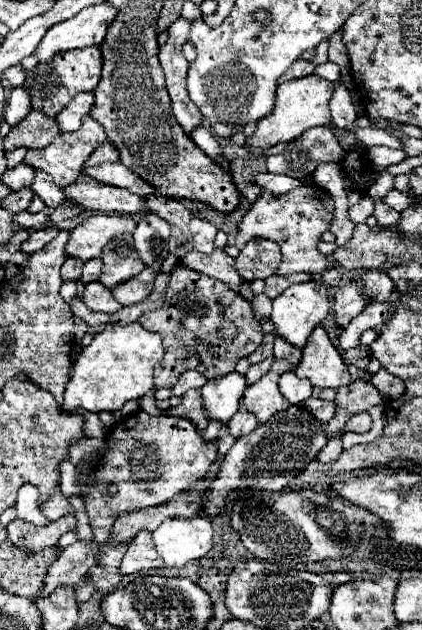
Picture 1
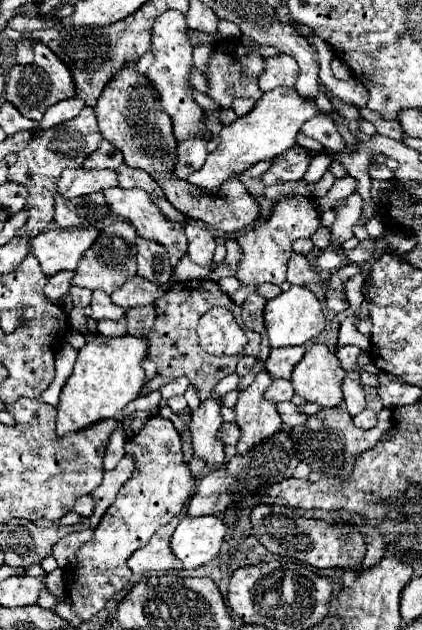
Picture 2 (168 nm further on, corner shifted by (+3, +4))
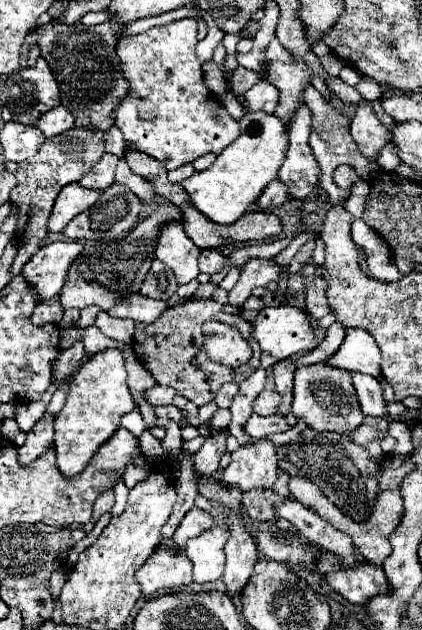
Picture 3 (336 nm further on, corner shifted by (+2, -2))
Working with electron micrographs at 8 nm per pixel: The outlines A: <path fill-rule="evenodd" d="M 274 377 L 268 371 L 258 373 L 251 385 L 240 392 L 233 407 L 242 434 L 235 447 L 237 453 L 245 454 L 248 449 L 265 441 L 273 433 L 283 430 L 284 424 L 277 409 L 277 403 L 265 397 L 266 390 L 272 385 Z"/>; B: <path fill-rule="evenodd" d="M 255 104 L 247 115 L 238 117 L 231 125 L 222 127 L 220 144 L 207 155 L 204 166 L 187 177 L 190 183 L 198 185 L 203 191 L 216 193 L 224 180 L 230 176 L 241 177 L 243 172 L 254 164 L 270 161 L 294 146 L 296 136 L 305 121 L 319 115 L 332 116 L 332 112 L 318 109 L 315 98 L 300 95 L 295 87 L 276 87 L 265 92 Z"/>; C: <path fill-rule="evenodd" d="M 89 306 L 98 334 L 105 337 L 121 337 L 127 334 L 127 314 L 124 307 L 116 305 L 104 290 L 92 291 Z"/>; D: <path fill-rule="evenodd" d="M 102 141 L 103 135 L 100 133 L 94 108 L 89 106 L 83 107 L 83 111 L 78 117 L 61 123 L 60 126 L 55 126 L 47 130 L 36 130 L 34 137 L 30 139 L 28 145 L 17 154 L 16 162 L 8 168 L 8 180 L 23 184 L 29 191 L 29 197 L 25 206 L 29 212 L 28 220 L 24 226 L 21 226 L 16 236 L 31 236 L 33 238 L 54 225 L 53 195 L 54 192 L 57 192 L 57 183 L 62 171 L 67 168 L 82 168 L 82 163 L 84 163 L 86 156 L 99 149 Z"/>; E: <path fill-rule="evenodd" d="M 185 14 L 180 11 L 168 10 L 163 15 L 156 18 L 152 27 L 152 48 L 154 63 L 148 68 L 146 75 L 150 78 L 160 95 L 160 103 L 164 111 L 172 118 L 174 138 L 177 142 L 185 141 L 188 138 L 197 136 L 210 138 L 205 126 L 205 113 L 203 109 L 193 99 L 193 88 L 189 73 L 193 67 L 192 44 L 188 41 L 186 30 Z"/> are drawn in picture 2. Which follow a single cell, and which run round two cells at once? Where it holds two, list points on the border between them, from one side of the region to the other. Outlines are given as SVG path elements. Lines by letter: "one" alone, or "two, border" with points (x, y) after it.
A: one
B: one
C: two, border (125, 314), (116, 320), (107, 318), (95, 320)
D: one
E: one

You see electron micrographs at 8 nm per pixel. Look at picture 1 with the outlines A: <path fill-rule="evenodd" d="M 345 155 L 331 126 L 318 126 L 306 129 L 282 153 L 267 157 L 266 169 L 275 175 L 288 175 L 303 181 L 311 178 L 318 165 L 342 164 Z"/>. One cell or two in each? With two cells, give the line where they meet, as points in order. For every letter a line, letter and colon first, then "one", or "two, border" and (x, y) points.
A: one

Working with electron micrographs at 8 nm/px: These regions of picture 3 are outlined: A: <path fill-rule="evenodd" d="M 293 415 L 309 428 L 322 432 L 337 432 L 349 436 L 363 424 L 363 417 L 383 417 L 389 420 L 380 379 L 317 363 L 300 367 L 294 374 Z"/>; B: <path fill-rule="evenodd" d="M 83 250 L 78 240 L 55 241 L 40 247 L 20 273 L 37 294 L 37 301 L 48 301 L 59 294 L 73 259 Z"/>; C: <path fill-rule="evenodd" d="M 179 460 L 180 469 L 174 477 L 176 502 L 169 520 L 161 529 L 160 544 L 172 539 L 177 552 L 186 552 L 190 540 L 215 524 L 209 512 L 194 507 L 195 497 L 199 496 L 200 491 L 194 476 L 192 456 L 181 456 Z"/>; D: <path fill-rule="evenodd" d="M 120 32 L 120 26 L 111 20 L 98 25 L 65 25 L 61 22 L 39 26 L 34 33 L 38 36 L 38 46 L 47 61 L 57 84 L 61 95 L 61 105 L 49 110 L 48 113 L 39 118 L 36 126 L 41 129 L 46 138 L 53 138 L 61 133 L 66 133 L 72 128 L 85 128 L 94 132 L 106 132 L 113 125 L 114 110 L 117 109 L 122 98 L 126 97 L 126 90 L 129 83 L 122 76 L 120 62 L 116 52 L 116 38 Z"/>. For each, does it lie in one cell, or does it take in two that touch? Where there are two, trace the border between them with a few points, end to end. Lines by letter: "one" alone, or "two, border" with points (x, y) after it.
A: two, border (350, 372), (351, 382), (355, 389), (360, 409), (365, 414)
B: one
C: two, border (194, 507), (182, 517), (174, 530), (172, 538)
D: two, border (61, 105), (72, 115), (74, 127)

